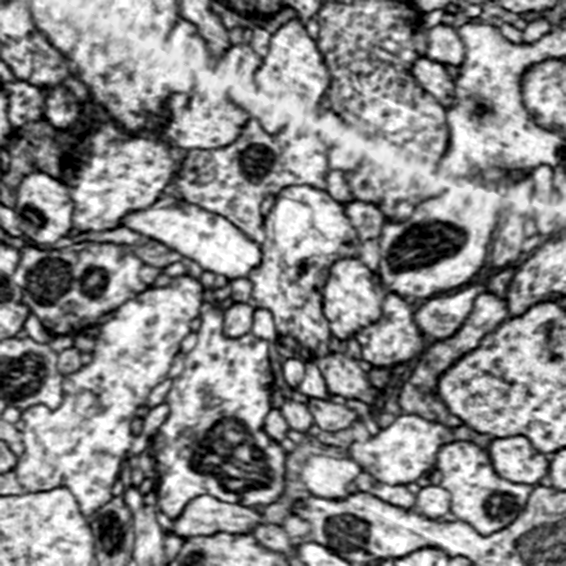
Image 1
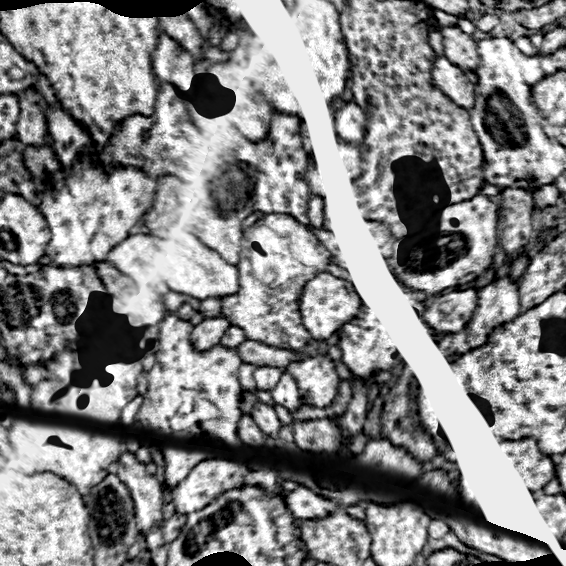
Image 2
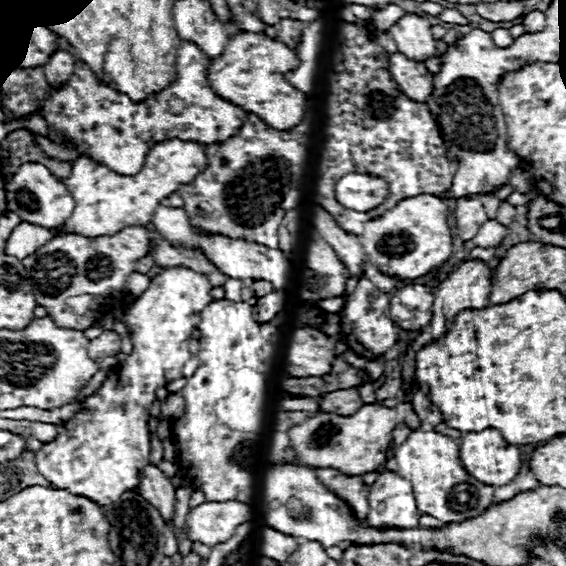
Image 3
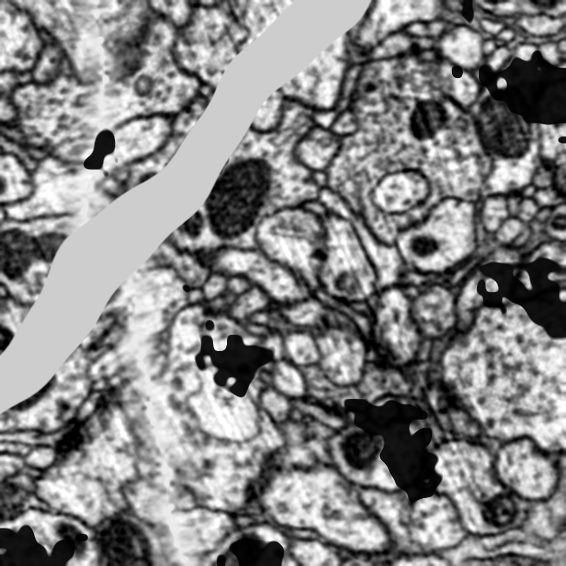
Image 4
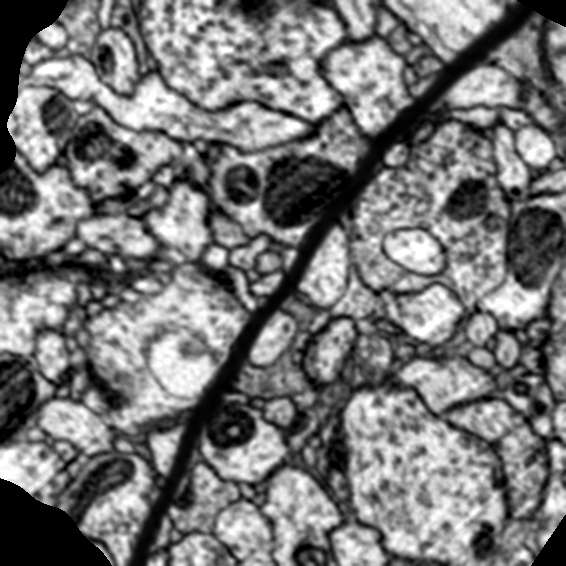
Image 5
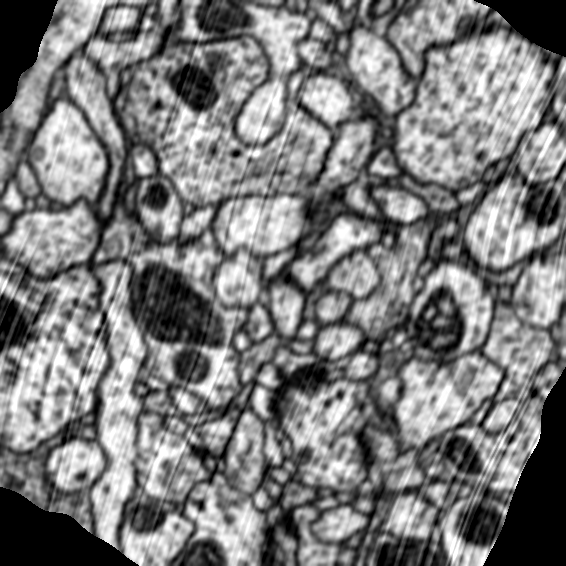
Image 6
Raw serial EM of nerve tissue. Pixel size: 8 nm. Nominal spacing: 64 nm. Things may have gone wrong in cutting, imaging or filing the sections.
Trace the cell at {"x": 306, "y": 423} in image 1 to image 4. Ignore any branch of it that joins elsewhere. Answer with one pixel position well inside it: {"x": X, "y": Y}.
{"x": 288, "y": 380}

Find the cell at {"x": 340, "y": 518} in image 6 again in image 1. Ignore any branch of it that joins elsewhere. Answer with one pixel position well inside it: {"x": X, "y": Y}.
{"x": 149, "y": 540}

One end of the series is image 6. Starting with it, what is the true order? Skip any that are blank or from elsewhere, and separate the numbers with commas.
6, 5, 4, 3, 2, 1

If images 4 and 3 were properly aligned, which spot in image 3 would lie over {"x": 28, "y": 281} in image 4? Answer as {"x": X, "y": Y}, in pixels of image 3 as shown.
{"x": 70, "y": 299}

